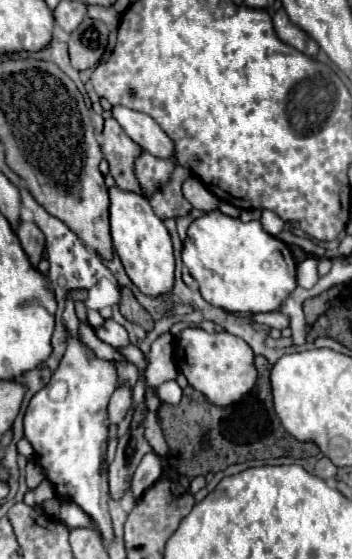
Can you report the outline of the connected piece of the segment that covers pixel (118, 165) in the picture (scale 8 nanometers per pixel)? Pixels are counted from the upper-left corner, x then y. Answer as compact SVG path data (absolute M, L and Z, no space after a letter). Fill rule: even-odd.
M106 126L102 152L104 158L110 162L110 174L114 176L118 188L134 194L144 194L134 170L136 158L142 154L142 148L134 140L130 140L122 128ZM110 134L114 134L114 138L110 138Z

